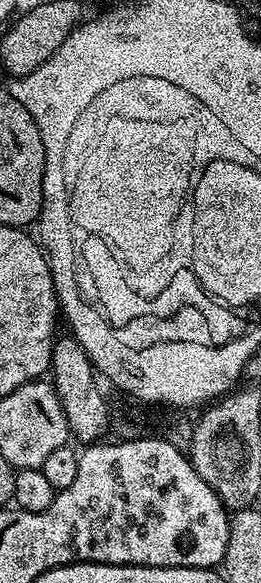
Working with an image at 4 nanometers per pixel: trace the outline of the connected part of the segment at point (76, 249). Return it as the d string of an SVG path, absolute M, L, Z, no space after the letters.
M127 74L127 78L119 78L109 88L101 88L93 100L85 108L81 108L81 116L73 124L69 132L69 140L65 140L65 156L63 157L63 181L65 183L65 209L67 209L67 222L69 236L71 237L71 282L79 302L103 322L107 334L113 339L113 344L121 352L130 354L151 354L151 350L159 350L159 346L203 346L203 350L223 350L224 346L217 346L213 340L213 322L211 318L191 300L185 300L185 288L196 286L201 281L199 274L194 274L191 269L196 269L193 252L197 248L201 234L195 231L195 221L200 217L197 212L197 184L203 174L195 174L191 178L191 186L187 186L187 194L183 194L183 206L179 206L179 170L187 174L187 158L191 158L191 134L195 134L195 162L199 162L201 169L205 169L210 162L240 162L240 154L235 154L235 134L219 122L219 114L199 98L199 94L191 94L183 82L171 82L171 78L163 78L163 74Z

